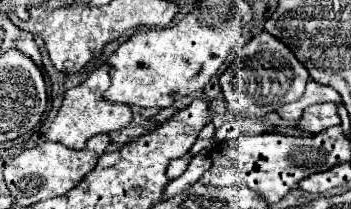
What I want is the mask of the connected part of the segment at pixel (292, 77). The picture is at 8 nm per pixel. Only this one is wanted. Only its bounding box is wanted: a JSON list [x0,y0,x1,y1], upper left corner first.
[221,32,307,118]

